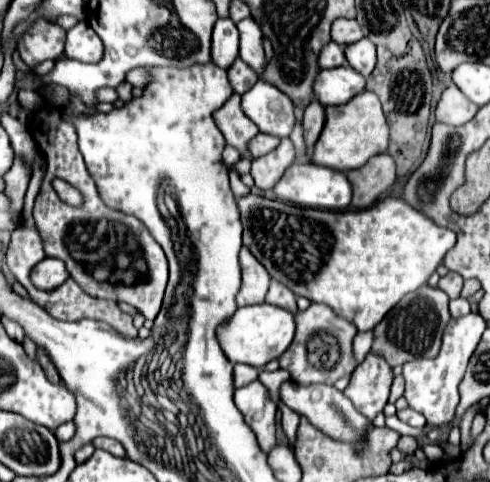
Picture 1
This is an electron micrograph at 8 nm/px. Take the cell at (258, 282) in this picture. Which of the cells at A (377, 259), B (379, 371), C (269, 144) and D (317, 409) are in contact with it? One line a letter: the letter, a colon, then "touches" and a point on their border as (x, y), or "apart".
A: touches (257, 260)
B: apart
C: apart
D: apart

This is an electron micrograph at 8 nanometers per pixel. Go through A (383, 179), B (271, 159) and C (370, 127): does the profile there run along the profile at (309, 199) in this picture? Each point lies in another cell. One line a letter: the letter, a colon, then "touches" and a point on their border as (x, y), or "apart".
A: touches (351, 187)
B: touches (282, 175)
C: touches (327, 166)

